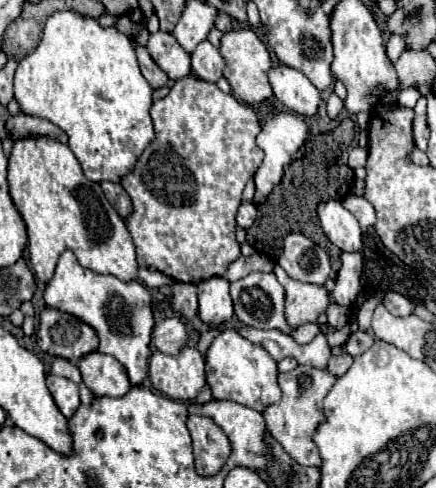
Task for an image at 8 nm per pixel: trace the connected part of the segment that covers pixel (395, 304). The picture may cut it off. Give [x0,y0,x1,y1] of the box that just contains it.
[383,291,413,317]

